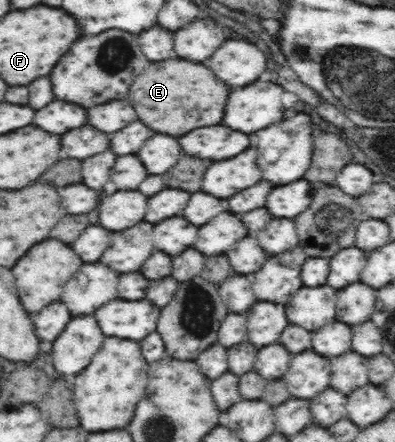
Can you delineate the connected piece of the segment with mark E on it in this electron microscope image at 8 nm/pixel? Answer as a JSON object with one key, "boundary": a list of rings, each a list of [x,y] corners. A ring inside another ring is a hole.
{"boundary":[[[167,59],[153,63],[133,81],[129,101],[147,127],[157,133],[181,137],[193,129],[221,123],[227,95],[229,87],[219,81],[215,73],[205,65],[189,63],[183,59]]]}

